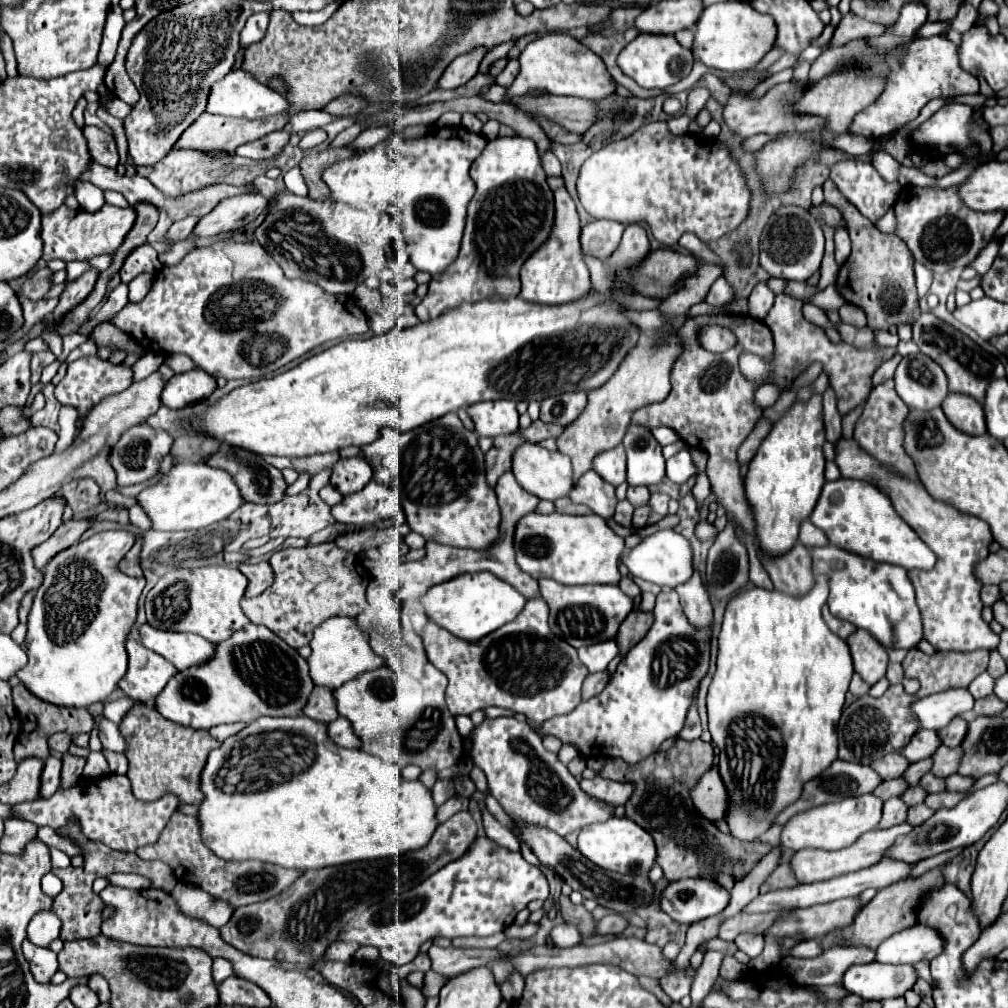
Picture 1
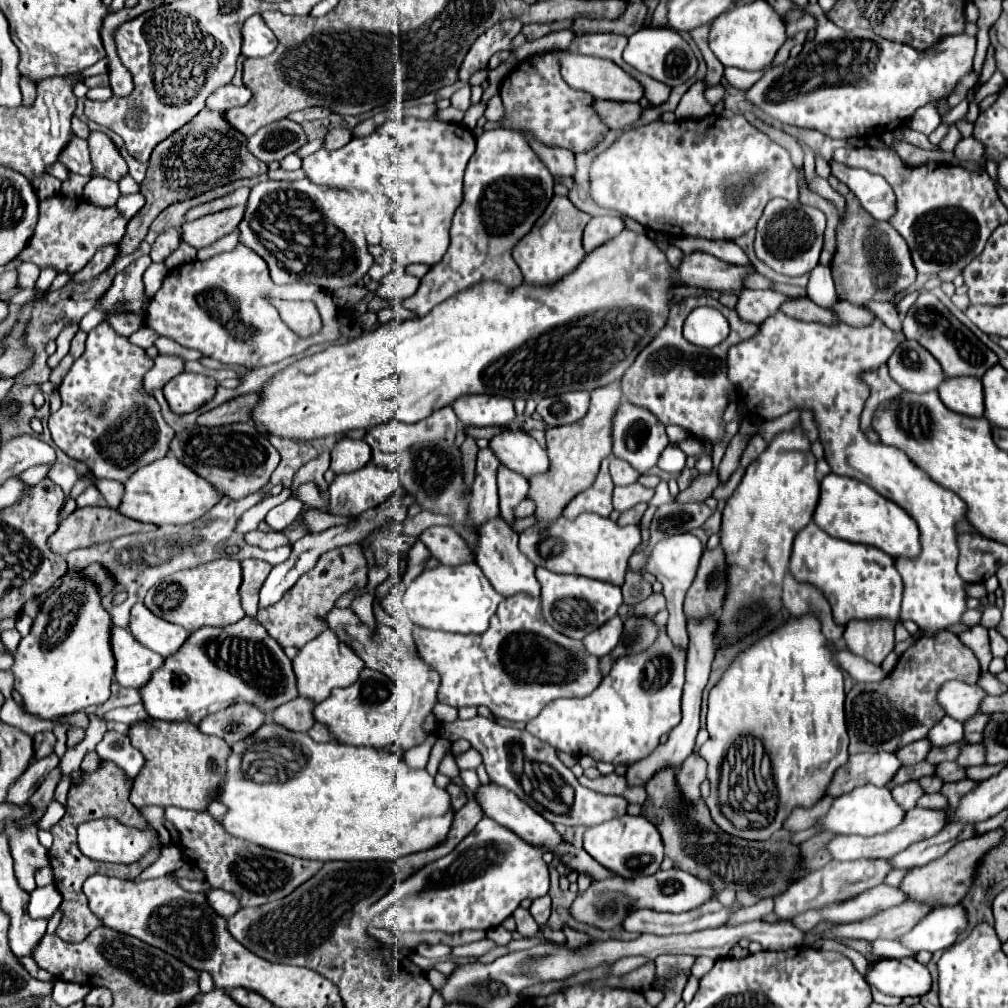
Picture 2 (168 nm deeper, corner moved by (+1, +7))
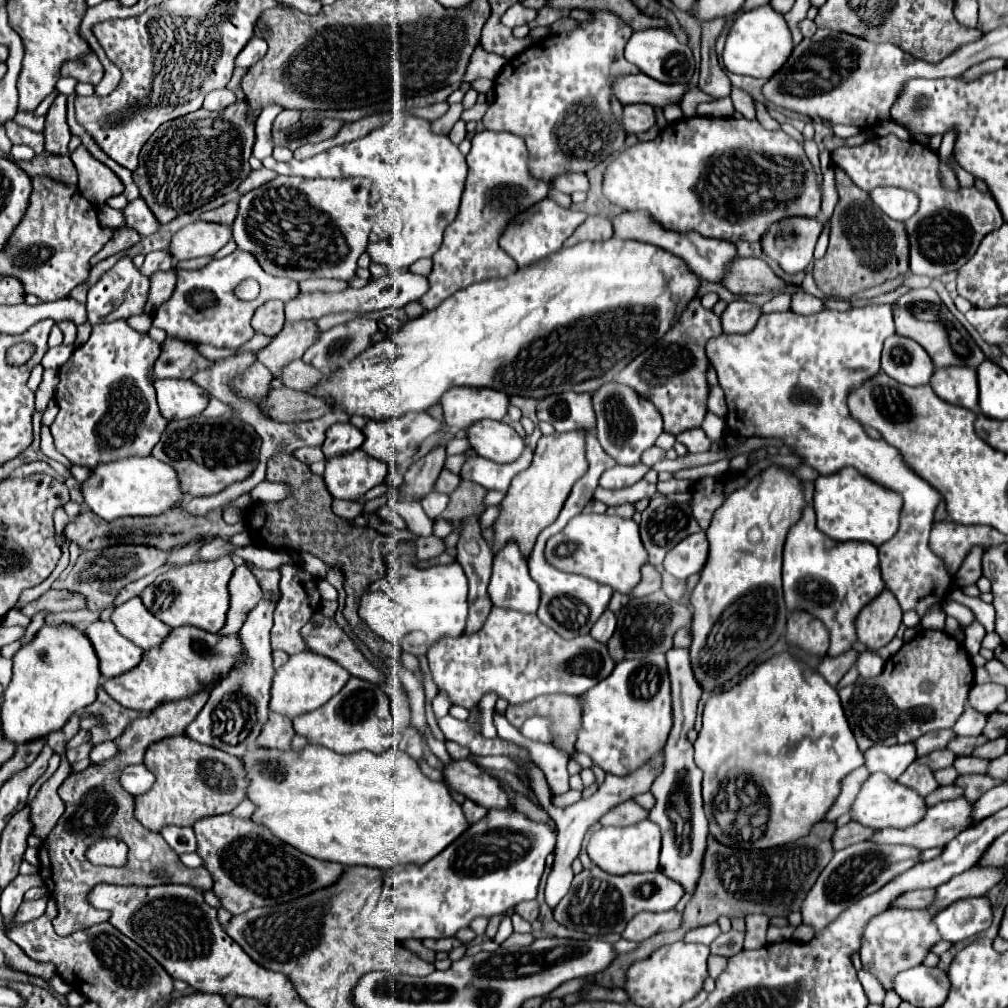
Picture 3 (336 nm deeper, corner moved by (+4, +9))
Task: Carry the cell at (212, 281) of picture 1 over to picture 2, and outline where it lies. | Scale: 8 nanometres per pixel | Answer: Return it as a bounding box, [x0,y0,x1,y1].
[146,243,340,367]

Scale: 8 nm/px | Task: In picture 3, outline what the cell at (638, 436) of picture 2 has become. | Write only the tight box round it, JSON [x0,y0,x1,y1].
[593,383,663,465]

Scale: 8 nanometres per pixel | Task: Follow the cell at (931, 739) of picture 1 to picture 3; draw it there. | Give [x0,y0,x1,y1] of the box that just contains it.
[953,709,987,737]

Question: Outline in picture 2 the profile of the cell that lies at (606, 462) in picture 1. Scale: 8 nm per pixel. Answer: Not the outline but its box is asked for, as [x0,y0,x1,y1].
[610,457,640,485]

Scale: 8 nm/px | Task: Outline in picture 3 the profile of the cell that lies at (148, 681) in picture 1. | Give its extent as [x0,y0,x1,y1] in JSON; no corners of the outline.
[85,621,143,677]

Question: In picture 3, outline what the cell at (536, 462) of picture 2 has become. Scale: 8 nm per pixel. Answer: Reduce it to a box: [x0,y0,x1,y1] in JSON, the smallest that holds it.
[467,421,525,463]

